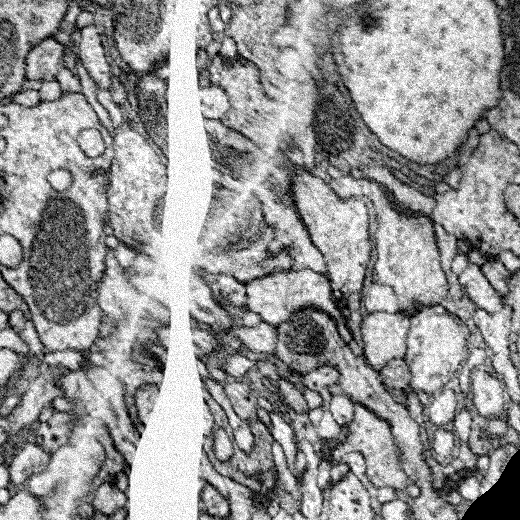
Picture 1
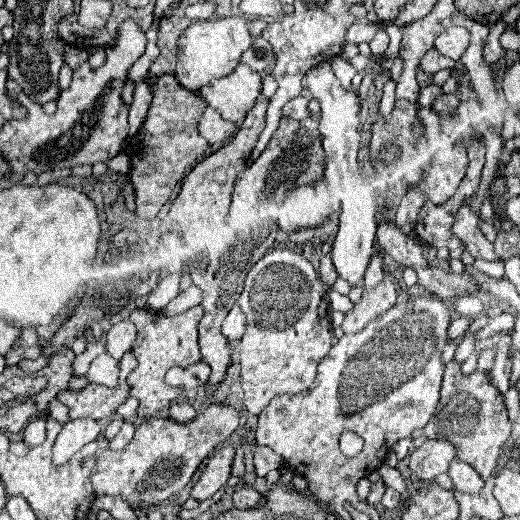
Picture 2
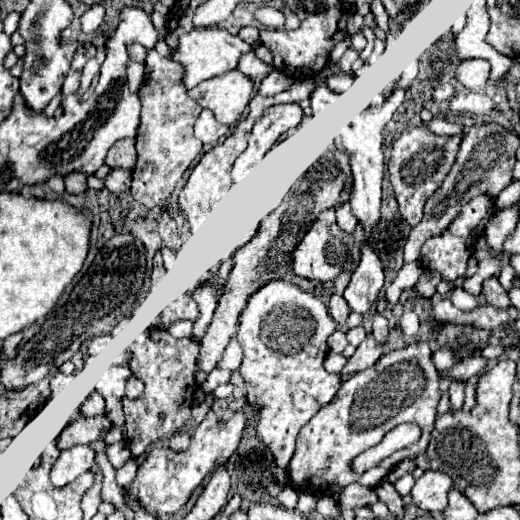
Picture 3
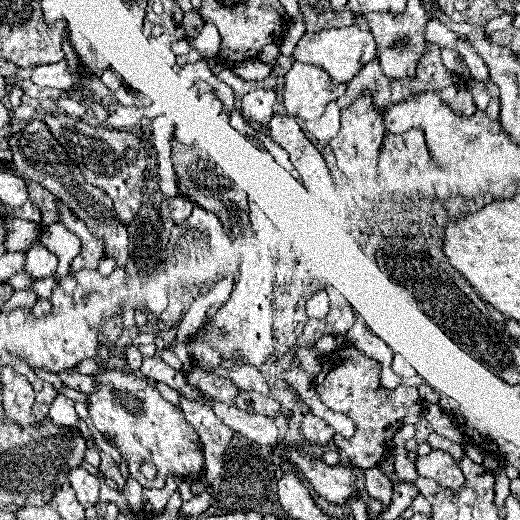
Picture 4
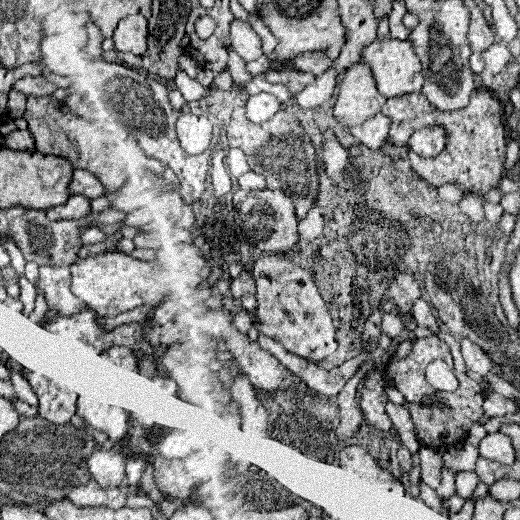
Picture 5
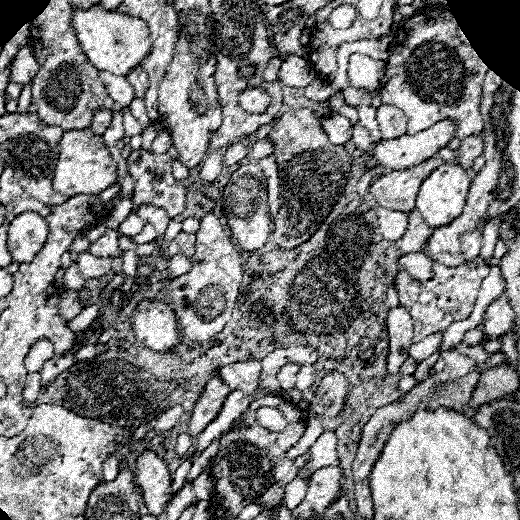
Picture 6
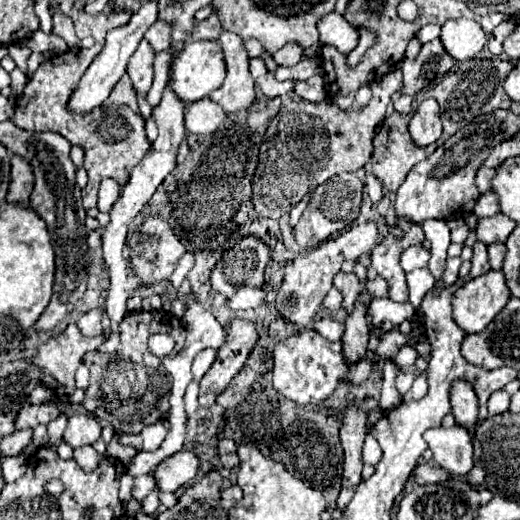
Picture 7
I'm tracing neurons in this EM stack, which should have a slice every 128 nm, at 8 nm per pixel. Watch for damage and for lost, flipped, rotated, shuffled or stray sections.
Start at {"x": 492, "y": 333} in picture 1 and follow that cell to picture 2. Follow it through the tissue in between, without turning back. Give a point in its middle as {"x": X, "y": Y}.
{"x": 163, "y": 4}

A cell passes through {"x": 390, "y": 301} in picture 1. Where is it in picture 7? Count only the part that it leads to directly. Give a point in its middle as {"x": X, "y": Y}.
{"x": 202, "y": 118}

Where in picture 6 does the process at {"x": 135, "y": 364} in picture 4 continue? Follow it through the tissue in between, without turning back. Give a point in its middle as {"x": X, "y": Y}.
{"x": 87, "y": 265}

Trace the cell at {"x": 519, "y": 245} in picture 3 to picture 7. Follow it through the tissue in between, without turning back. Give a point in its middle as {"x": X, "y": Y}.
{"x": 488, "y": 204}

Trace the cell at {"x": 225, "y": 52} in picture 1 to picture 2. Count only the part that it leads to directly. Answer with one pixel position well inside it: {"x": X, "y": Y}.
{"x": 129, "y": 410}

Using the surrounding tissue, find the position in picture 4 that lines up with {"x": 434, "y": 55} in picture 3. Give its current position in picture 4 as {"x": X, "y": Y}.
{"x": 85, "y": 60}

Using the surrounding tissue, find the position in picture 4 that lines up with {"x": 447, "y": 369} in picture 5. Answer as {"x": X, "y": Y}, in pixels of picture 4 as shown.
{"x": 386, "y": 381}

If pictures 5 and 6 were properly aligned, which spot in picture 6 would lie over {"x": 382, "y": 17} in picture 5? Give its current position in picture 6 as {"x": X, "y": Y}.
{"x": 468, "y": 141}

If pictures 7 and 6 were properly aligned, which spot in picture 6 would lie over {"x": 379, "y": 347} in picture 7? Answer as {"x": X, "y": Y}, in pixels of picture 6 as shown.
{"x": 117, "y": 263}

